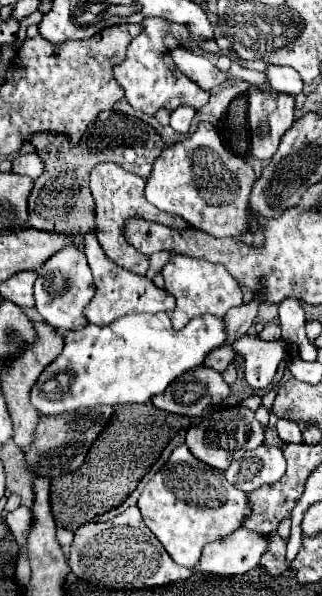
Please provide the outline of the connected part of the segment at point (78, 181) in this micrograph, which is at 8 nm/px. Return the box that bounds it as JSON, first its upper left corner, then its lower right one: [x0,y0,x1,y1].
[29,110,165,236]

